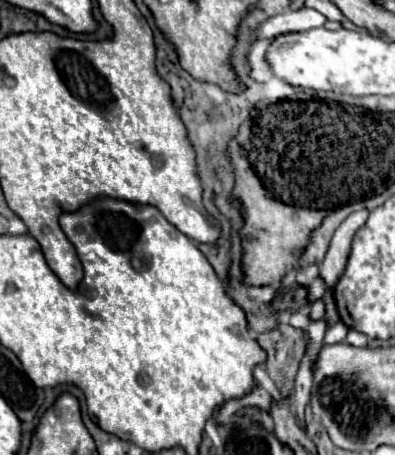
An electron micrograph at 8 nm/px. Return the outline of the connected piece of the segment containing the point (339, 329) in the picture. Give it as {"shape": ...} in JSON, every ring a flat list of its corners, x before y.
{"shape":[[337,321,335,325,331,325,325,333,325,343,341,343,345,341,345,335,347,335,349,327,343,323,343,321]]}

